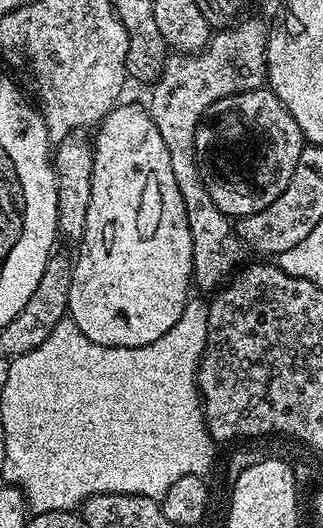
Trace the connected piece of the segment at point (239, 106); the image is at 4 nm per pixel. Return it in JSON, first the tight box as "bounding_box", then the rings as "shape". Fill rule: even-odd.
{"bounding_box":[196,86,306,218],"shape":[[[265,86],[249,92],[239,92],[233,96],[214,102],[196,126],[196,169],[200,172],[200,181],[206,194],[229,218],[239,218],[258,214],[258,210],[266,210],[286,186],[290,186],[290,178],[300,161],[306,141],[302,130],[298,130],[298,122],[290,118],[290,110],[282,106],[282,102]]]}

